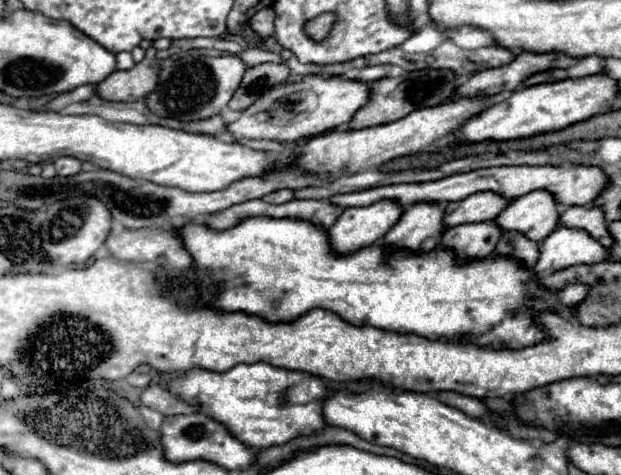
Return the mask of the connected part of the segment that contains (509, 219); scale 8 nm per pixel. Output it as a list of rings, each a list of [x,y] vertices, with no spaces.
[[[538,189],[514,199],[498,217],[504,231],[520,231],[532,241],[544,241],[560,223],[558,201],[552,193]]]

